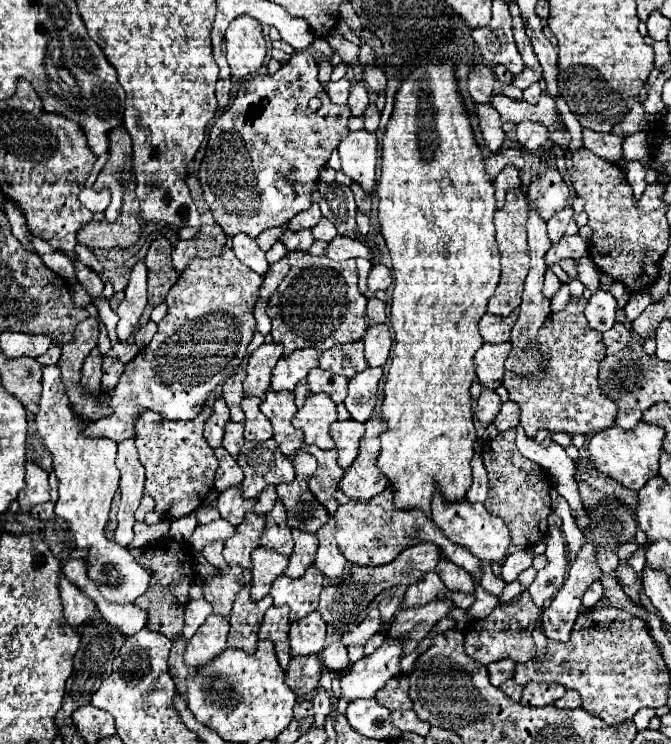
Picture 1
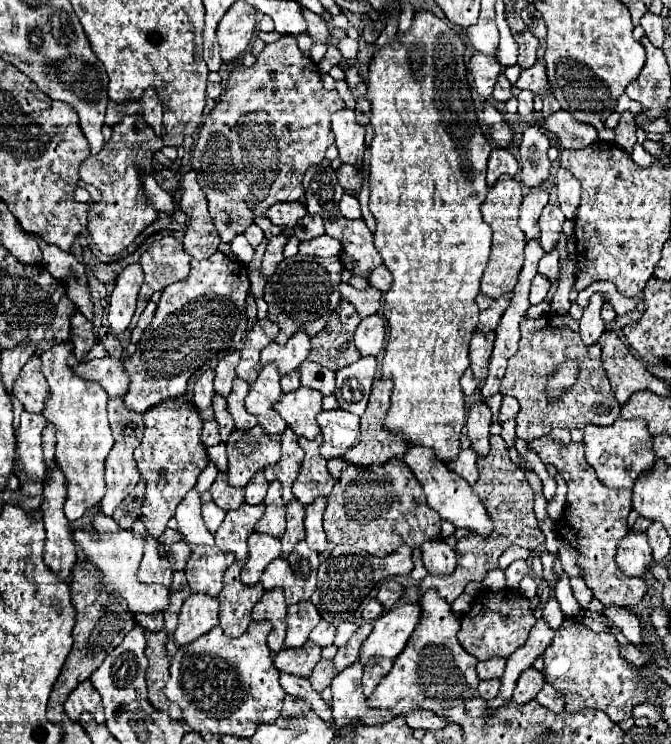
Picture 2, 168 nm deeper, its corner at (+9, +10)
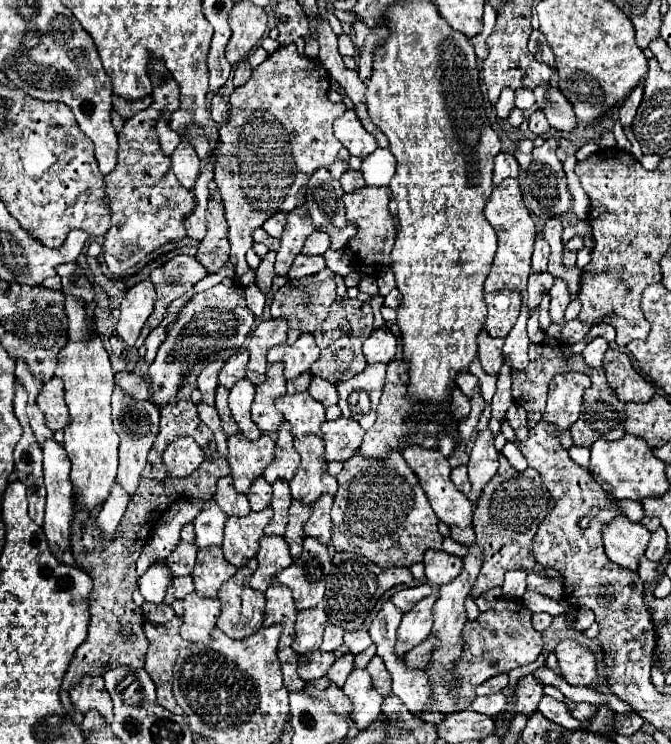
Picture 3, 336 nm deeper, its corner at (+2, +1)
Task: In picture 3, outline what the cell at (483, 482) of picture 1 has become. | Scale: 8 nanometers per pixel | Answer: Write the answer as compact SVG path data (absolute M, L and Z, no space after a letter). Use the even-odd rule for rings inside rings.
M462 465L462 467L452 469L450 479L452 479L452 483L456 485L456 489L458 489L458 491L462 491L462 493L468 493L468 491L470 491L470 481L468 481L466 467L464 467L464 465Z

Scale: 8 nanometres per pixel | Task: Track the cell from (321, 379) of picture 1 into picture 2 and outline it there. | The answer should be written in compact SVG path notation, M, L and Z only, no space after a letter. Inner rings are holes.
M305 360L299 366L299 372L301 372L301 386L319 390L323 396L333 394L333 390L335 390L335 372L333 370L325 368L317 362Z

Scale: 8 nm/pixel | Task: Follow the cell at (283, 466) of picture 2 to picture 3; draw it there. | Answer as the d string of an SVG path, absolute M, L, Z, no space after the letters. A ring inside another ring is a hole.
M286 421L278 427L276 433L276 449L274 449L274 459L272 463L264 469L264 479L268 483L274 483L276 479L284 479L290 481L290 477L294 475L294 471L298 469L298 461L300 455L294 451L292 447L292 433L290 433L290 425L286 425Z

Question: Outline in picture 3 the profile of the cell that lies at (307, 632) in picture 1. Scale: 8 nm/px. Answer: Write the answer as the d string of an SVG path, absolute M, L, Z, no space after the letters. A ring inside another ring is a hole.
M320 607L298 611L296 639L292 643L292 649L298 655L318 649L322 643L322 633L324 633L326 623L328 623L328 617L326 617L324 609L320 609Z

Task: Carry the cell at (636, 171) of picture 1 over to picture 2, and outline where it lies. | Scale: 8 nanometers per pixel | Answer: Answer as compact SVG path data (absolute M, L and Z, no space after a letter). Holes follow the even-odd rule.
M623 112L623 114L621 114L621 122L619 122L619 126L615 128L615 134L617 134L615 144L617 144L621 150L625 150L627 154L633 152L633 146L635 146L635 142L637 142L637 138L635 138L637 126L635 126L633 118L635 118L633 114Z

